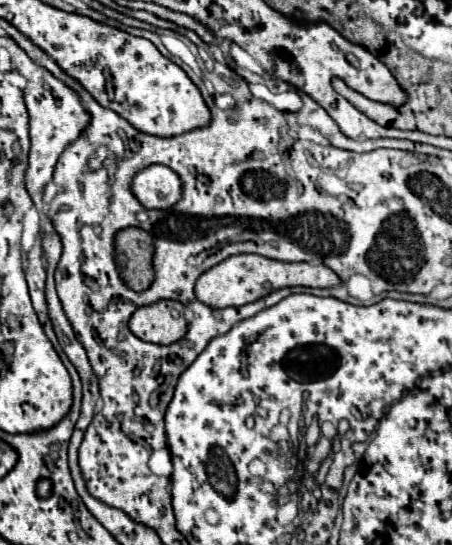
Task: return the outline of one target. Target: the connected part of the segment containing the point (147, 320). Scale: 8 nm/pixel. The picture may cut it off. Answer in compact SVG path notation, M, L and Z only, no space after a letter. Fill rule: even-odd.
M162 299L152 305L138 307L132 313L128 327L136 337L144 341L170 345L182 339L188 331L184 305L172 299Z

